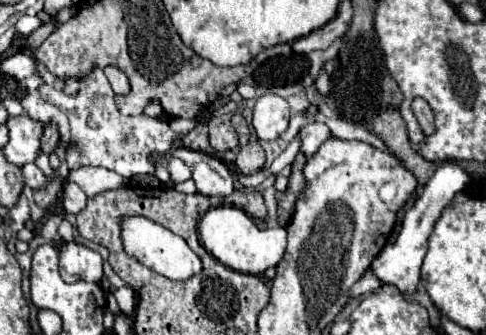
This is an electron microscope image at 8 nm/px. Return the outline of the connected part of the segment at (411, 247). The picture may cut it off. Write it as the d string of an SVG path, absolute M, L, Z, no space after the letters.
M446 161L442 163L436 173L432 175L432 179L426 183L422 195L416 199L416 203L406 211L406 217L404 217L404 223L402 223L402 229L398 233L398 239L392 247L384 247L376 257L374 261L370 263L370 271L382 281L382 283L390 283L390 285L396 285L402 293L408 293L412 295L416 291L416 285L420 281L420 267L422 267L422 261L424 261L424 255L428 251L428 237L434 229L434 223L438 221L442 209L454 199L456 193L460 193L466 185L468 185L470 177L468 173L456 163L456 161Z

